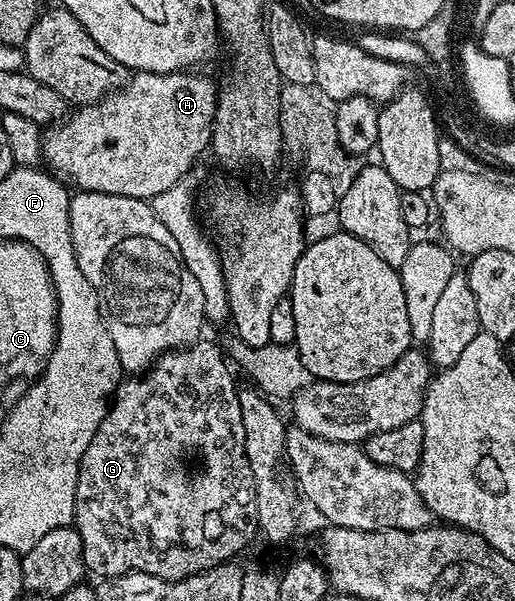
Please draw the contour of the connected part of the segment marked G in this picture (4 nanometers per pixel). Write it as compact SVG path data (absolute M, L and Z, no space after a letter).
M199 340L183 349L169 350L141 376L130 376L119 382L110 408L100 428L96 428L96 436L92 436L92 444L88 444L82 459L78 462L72 525L84 544L84 564L87 571L91 575L96 574L99 579L120 576L122 573L131 573L135 570L151 573L152 576L165 579L167 583L178 582L190 574L213 570L216 566L229 563L233 559L230 557L240 553L253 540L254 534L256 538L259 533L258 513L254 499L254 477L250 461L244 452L244 420L240 416L239 387L234 386L234 378L230 375L231 367L228 365L223 347L206 341Z

